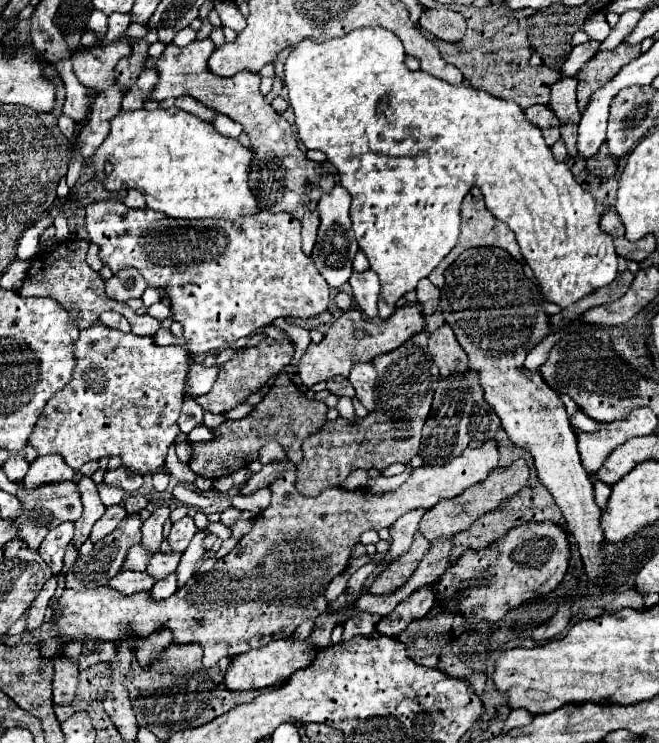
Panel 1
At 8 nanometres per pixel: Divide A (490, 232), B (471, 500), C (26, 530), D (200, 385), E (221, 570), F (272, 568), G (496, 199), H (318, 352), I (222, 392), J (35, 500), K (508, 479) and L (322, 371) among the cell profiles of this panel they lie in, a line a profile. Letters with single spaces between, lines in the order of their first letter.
A
B K
C J
D
E F
G
H L
I

